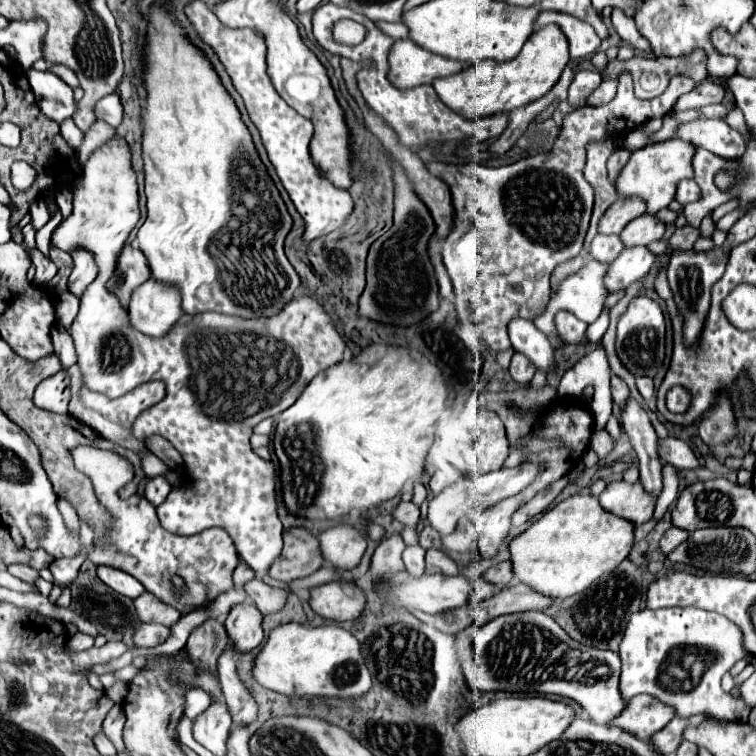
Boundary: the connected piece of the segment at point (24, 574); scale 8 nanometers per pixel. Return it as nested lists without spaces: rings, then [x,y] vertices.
[[[10,565],[10,567],[8,567],[8,573],[14,575],[14,577],[18,577],[18,579],[22,579],[22,581],[26,581],[26,583],[30,583],[30,585],[34,587],[34,591],[38,593],[36,579],[38,579],[40,575],[38,575],[36,569],[32,569],[32,567],[28,567],[28,565]]]

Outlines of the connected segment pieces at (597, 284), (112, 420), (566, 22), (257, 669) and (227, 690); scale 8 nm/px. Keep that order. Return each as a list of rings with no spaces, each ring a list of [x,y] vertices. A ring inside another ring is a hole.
[[[588,261],[578,273],[566,277],[556,289],[552,289],[550,293],[550,299],[546,303],[546,309],[540,313],[540,317],[534,319],[534,325],[546,333],[546,337],[550,339],[552,344],[555,344],[556,350],[561,350],[562,345],[560,343],[560,336],[556,329],[554,329],[554,315],[562,309],[574,313],[578,319],[582,319],[584,323],[594,323],[596,317],[602,313],[602,305],[604,305],[604,299],[606,299],[606,287],[602,285],[602,279],[606,275],[606,269],[608,265],[606,263],[598,263],[598,261]]]
[[[72,365],[68,369],[70,377],[72,377],[72,401],[70,401],[70,415],[78,417],[82,423],[90,425],[100,437],[106,437],[134,453],[142,453],[146,451],[146,445],[142,441],[138,441],[134,435],[132,435],[132,423],[134,419],[148,407],[152,407],[154,403],[162,401],[164,397],[164,385],[162,381],[150,381],[150,383],[144,383],[140,387],[136,387],[132,393],[120,397],[120,399],[110,399],[106,395],[100,395],[100,393],[94,393],[90,389],[86,389],[86,385],[82,385],[82,373],[78,369],[78,365]]]
[[[538,11],[536,17],[536,27],[542,27],[542,23],[554,23],[562,29],[562,33],[568,39],[570,45],[570,59],[580,59],[580,57],[588,57],[594,55],[600,47],[600,39],[594,33],[592,25],[586,25],[584,21],[578,21],[566,13],[554,13],[554,11]]]
[[[278,625],[254,657],[252,677],[262,687],[288,697],[356,697],[370,689],[370,673],[360,655],[358,639],[346,629],[334,625]]]
[[[230,643],[218,657],[218,677],[222,683],[222,695],[228,705],[228,711],[234,719],[234,723],[252,725],[256,721],[256,701],[248,693],[248,689],[240,683],[236,675],[236,661],[234,661],[234,649]]]

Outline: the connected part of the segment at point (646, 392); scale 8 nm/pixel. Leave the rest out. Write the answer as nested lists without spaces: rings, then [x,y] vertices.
[[[638,377],[636,379],[636,387],[640,391],[640,395],[644,397],[644,401],[648,401],[654,395],[654,383],[650,377]]]

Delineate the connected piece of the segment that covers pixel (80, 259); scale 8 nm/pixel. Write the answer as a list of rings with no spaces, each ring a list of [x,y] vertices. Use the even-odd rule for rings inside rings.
[[[74,251],[72,259],[74,259],[74,271],[68,279],[68,291],[80,299],[86,287],[96,279],[98,267],[94,263],[92,253],[86,253],[86,251]]]

